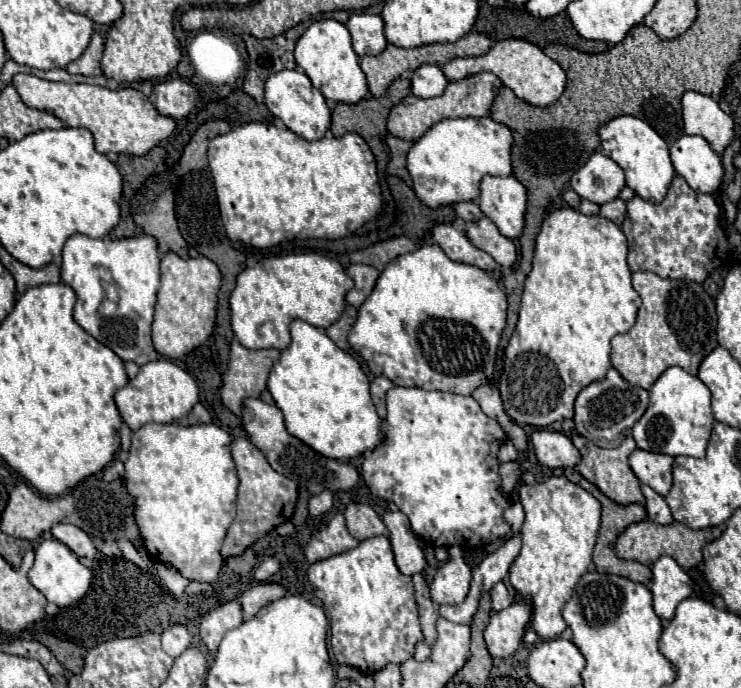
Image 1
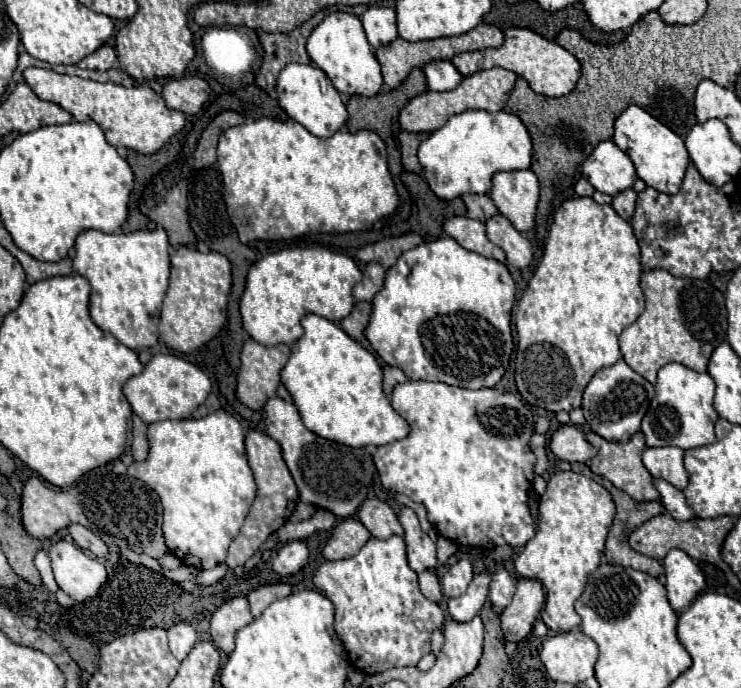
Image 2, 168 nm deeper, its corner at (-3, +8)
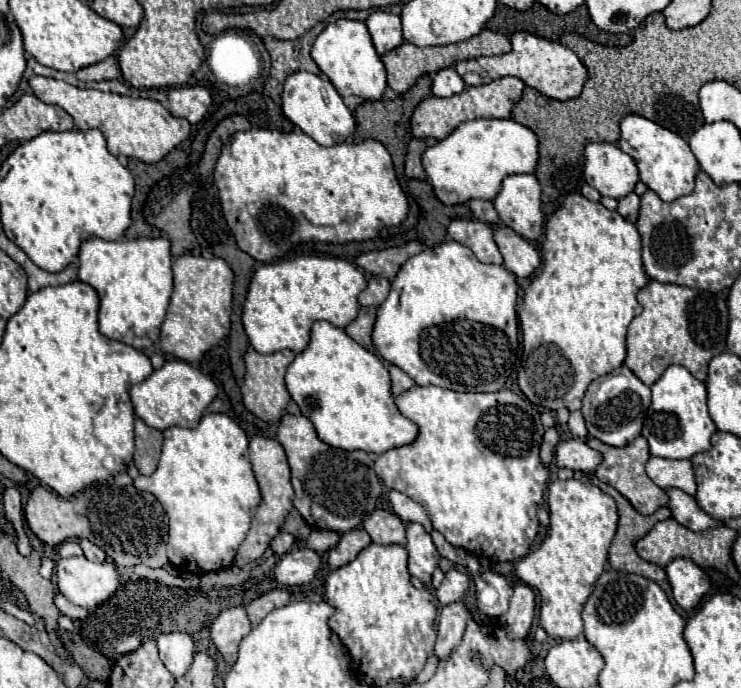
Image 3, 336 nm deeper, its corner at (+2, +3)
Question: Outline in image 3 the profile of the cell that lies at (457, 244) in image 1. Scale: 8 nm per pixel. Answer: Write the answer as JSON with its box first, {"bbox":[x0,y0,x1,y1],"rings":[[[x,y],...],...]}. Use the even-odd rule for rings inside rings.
{"bbox":[448,219,502,265],"rings":[[[454,219],[448,225],[448,235],[462,243],[464,247],[472,249],[478,261],[482,263],[494,263],[502,265],[502,255],[494,243],[492,227],[480,221],[468,221],[468,219]]]}

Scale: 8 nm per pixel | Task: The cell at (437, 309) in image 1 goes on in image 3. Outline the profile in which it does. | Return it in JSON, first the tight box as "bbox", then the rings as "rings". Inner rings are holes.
{"bbox":[372,241,518,393],"rings":[[[448,241],[448,243],[442,243],[434,249],[424,249],[422,253],[418,255],[412,255],[402,267],[400,271],[396,273],[394,281],[392,281],[392,287],[390,287],[390,295],[386,297],[386,301],[378,307],[378,313],[376,313],[376,323],[374,323],[374,331],[372,331],[372,343],[374,347],[378,349],[378,353],[392,365],[400,367],[408,377],[412,377],[416,381],[416,385],[438,385],[438,387],[444,387],[444,389],[452,389],[452,391],[466,391],[470,389],[472,393],[486,393],[486,391],[500,391],[506,383],[506,377],[512,373],[514,369],[514,361],[516,361],[516,353],[518,353],[518,319],[516,319],[516,295],[518,291],[518,285],[516,285],[516,277],[504,269],[502,265],[486,265],[486,263],[480,263],[474,253],[456,243],[456,241]],[[470,375],[470,381],[462,379]]]}

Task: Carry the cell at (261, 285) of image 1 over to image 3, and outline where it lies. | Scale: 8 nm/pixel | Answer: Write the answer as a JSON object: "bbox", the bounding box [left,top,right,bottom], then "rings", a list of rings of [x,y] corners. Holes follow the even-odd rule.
{"bbox":[242,257,366,353],"rings":[[[298,257],[298,259],[286,259],[278,263],[266,263],[258,267],[252,275],[248,295],[244,301],[244,313],[242,323],[244,331],[252,343],[252,347],[258,353],[276,353],[282,349],[290,349],[294,353],[300,353],[310,339],[310,325],[314,321],[328,321],[336,327],[346,327],[350,321],[358,315],[358,293],[366,287],[364,275],[354,267],[352,263],[338,259],[338,257]]]}

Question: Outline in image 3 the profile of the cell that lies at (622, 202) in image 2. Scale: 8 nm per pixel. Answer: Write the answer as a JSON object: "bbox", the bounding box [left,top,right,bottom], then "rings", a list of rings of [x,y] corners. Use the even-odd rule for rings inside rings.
{"bbox":[616,193,640,223],"rings":[[[628,193],[626,197],[618,199],[618,209],[616,209],[616,211],[618,211],[626,221],[636,223],[636,219],[638,219],[638,207],[640,207],[638,195],[636,195],[636,193]]]}

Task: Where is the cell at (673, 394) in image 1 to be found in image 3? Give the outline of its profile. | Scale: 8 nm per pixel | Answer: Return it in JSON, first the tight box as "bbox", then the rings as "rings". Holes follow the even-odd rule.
{"bbox":[642,365,716,459],"rings":[[[670,365],[652,385],[652,405],[642,429],[642,435],[650,443],[650,453],[664,459],[690,459],[712,447],[710,437],[714,431],[716,425],[706,409],[706,385],[690,375],[688,369]]]}

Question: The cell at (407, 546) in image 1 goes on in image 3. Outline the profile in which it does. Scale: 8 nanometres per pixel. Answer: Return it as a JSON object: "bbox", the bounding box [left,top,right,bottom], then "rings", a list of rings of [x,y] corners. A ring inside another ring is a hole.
{"bbox":[406,523,440,585],"rings":[[[418,523],[406,525],[406,551],[408,551],[408,571],[422,583],[430,585],[432,571],[440,561],[440,555],[430,539],[430,535]]]}

